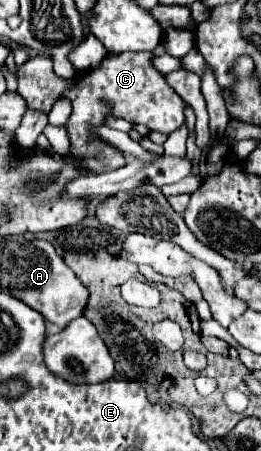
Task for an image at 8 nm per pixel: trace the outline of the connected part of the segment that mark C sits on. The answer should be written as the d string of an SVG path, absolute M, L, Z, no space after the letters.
M144 51L106 55L96 69L80 73L82 75L80 79L76 77L74 89L64 91L64 95L72 99L72 115L66 123L66 129L70 133L70 151L86 159L82 163L88 165L92 173L100 174L107 172L108 169L116 169L124 165L124 155L118 149L106 145L104 141L88 133L88 127L102 125L108 113L122 117L130 123L143 123L150 131L166 135L186 125L184 111L188 103L182 101L182 97L168 85L166 75L156 71L156 67L152 65L152 59L154 55Z

